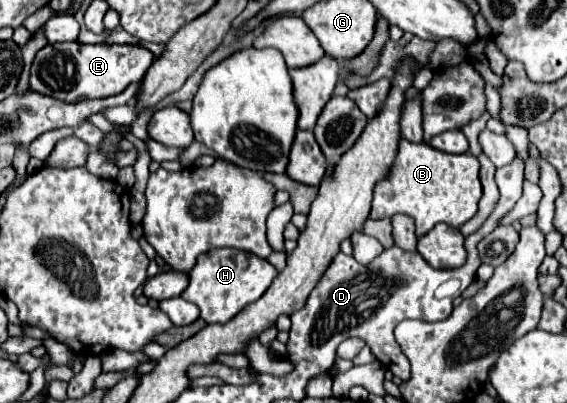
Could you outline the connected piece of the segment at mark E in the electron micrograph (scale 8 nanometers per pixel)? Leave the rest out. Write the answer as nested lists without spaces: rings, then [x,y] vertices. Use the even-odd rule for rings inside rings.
[[[80,41],[42,47],[30,69],[30,87],[42,95],[76,103],[80,99],[102,99],[122,93],[132,81],[142,81],[154,63],[154,55],[142,45],[86,45]]]

